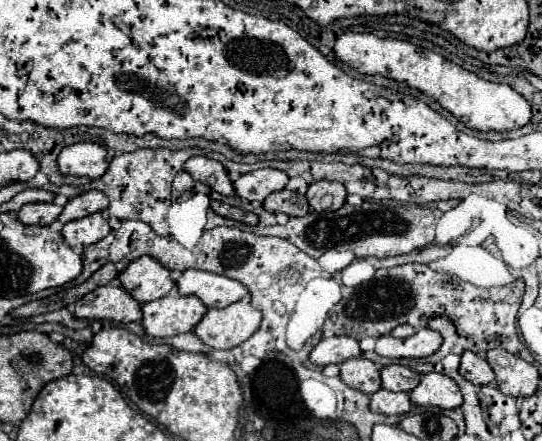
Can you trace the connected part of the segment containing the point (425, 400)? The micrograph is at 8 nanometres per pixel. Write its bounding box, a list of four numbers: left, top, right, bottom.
[409,374,463,408]

